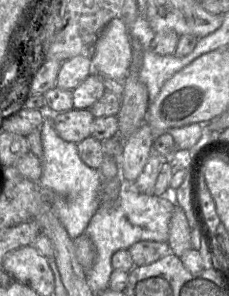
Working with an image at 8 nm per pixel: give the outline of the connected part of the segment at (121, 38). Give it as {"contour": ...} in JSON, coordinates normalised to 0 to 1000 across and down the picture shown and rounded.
{"contour":[[[502,57],[450,95],[402,166],[406,240],[541,277],[572,196],[563,95]]]}

